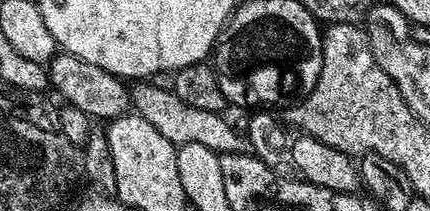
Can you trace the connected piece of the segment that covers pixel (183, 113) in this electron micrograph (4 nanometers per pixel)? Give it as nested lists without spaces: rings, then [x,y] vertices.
[[[137,82],[131,88],[131,108],[138,116],[142,116],[167,142],[183,145],[187,142],[199,142],[199,146],[207,146],[207,150],[215,153],[245,152],[247,140],[228,124],[222,113],[211,110],[198,110],[195,106],[187,106],[173,90],[158,90],[152,82]]]

